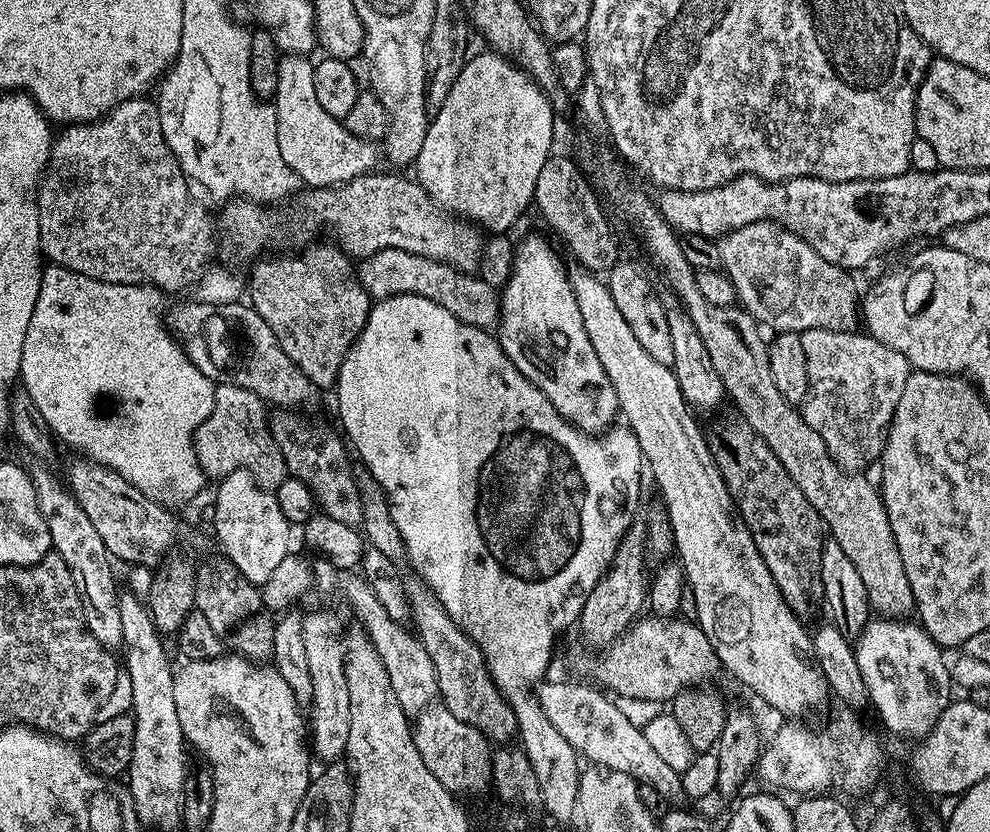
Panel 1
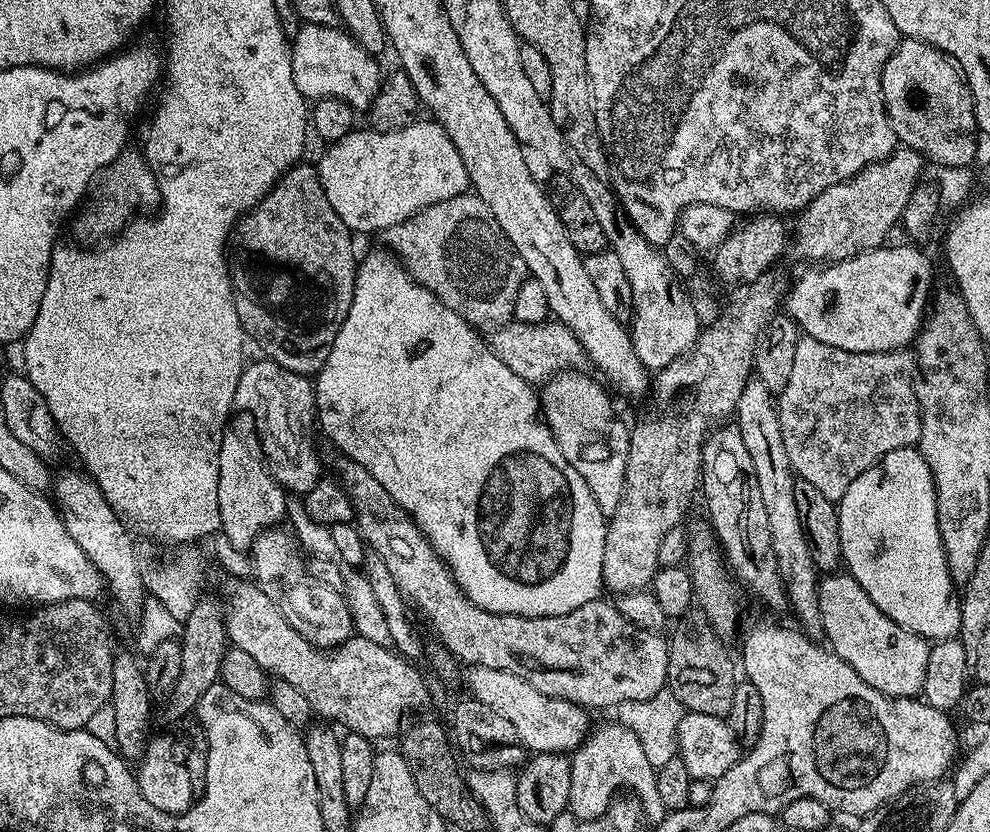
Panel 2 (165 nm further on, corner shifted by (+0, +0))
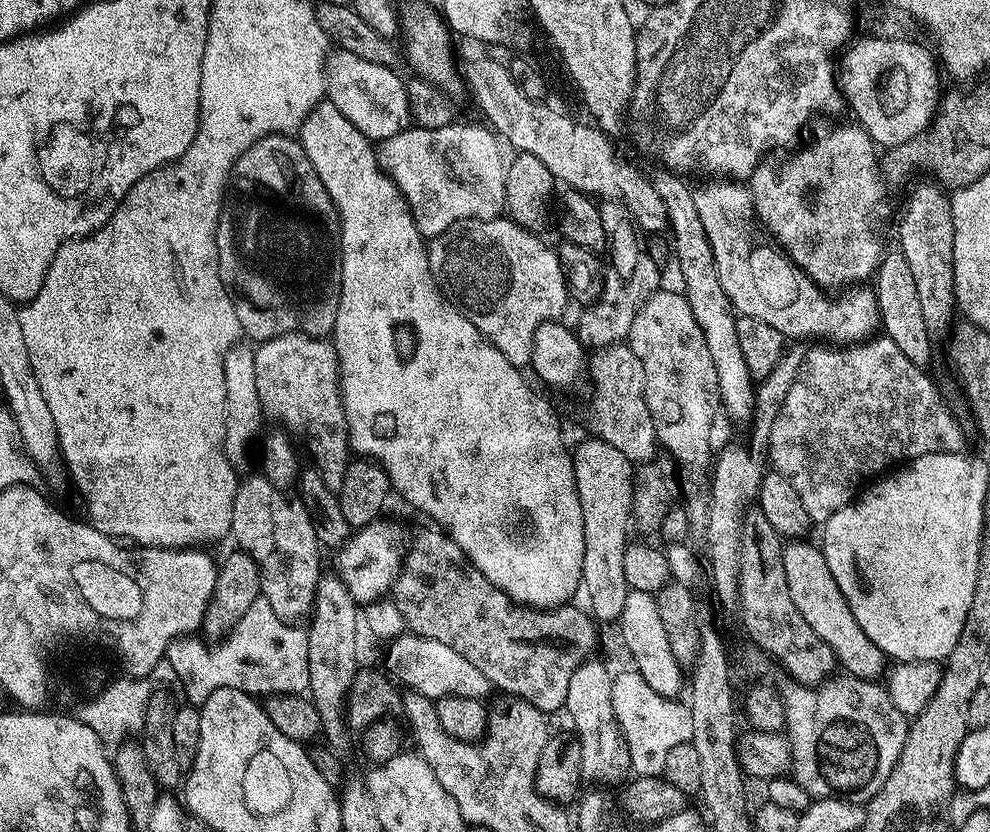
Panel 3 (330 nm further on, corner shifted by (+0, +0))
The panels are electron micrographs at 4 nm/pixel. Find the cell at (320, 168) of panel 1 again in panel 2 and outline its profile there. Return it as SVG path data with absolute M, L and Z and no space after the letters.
M431 118L419 120L409 122L403 128L395 128L393 132L349 130L339 140L325 147L328 149L321 154L320 164L318 163L320 185L322 190L326 190L326 199L330 206L334 206L334 214L338 214L342 222L346 222L353 234L379 233L415 212L421 212L426 206L432 206L434 202L463 196L469 191L466 166L462 166L462 154L454 150L454 142L450 142L446 130Z

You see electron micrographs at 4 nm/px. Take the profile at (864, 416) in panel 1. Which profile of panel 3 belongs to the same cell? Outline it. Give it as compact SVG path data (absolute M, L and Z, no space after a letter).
M880 334L875 338L865 339L863 342L852 342L847 346L828 347L832 348L816 348L809 356L806 356L796 381L792 383L786 398L782 402L778 418L774 418L774 426L770 430L770 438L766 449L767 455L772 455L771 467L775 471L782 473L786 478L790 478L794 490L798 490L798 498L802 498L802 506L806 506L808 519L812 522L829 520L842 505L849 503L853 499L854 493L865 481L883 473L885 470L891 469L893 466L899 465L901 462L911 462L914 457L921 456L927 452L964 452L966 448L964 446L964 432L960 429L960 424L956 421L955 414L948 409L947 402L940 397L940 392L936 389L935 382L927 376L928 372L925 369L919 368L910 358L906 358L902 354L902 350L895 345L890 337Z

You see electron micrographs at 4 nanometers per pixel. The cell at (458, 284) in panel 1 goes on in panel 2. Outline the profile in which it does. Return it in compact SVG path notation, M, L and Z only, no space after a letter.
M513 319L505 322L495 329L490 336L492 352L518 374L518 378L527 380L533 386L543 385L552 379L558 372L576 370L585 363L584 347L568 327L559 322L545 322L543 324L527 324L521 320Z

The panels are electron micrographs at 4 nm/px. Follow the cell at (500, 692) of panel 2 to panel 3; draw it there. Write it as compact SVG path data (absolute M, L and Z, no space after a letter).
M405 634L396 637L387 645L387 648L389 668L387 671L405 689L422 694L434 702L441 700L443 696L484 700L487 692L493 691L494 687L486 678L486 674L482 674L482 670L478 670L478 666L473 666L469 660L462 658L462 654L458 654L458 650L446 646L446 642L438 642L434 638L415 634Z

